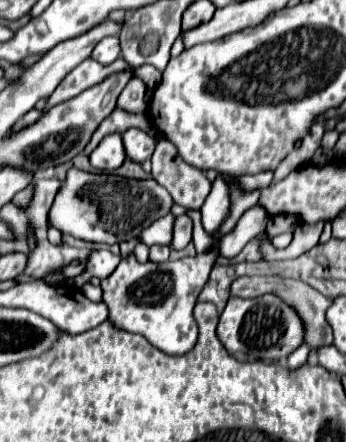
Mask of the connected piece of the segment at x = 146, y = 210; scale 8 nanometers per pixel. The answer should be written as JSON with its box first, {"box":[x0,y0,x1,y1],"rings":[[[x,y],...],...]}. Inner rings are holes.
{"box":[48,168,172,244],"rings":[[[70,168],[62,188],[56,194],[56,200],[48,214],[48,224],[58,228],[62,234],[72,234],[74,238],[88,240],[88,242],[106,242],[106,244],[120,244],[126,240],[136,238],[144,228],[150,226],[150,220],[158,220],[170,212],[172,196],[164,190],[156,180],[128,180],[110,174],[90,174],[78,168]]]}

